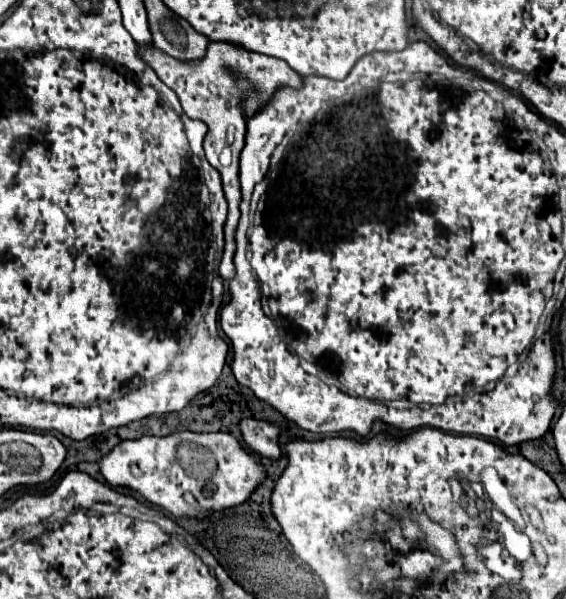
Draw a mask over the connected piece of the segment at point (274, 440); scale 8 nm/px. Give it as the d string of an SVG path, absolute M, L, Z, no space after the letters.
M248 417L248 419L242 419L240 429L242 429L242 437L244 437L246 445L252 451L256 451L258 455L270 457L270 459L280 459L282 457L282 449L278 445L282 429L278 425Z

